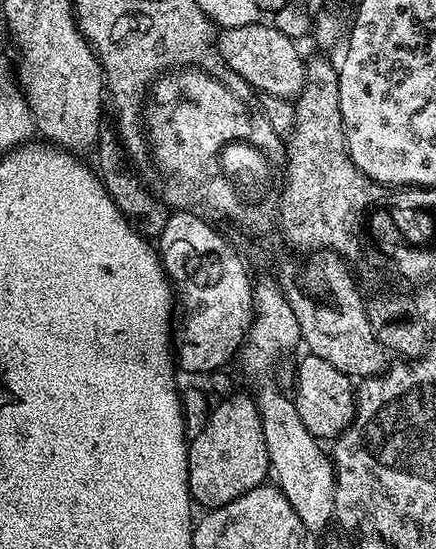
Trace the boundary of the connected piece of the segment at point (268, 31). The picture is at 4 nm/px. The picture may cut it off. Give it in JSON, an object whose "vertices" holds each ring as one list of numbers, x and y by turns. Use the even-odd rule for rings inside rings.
{"vertices":[[259,20,245,27,231,27,219,35,218,45,224,63,238,72,238,76,242,76,242,80,246,80,261,95,272,94,292,100,304,87,305,55,300,55,296,47,299,45,293,38,282,36,282,32,278,32,278,28,267,21]]}

